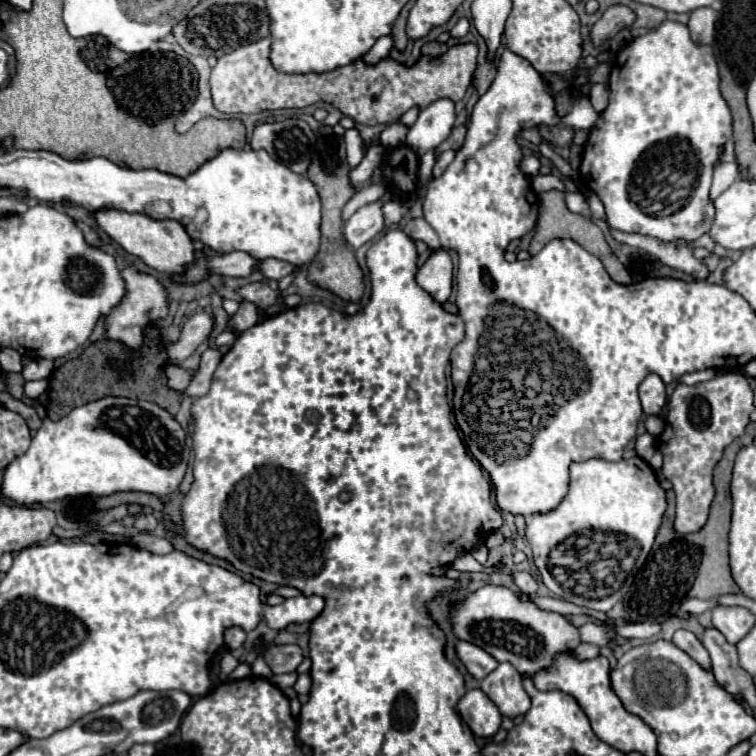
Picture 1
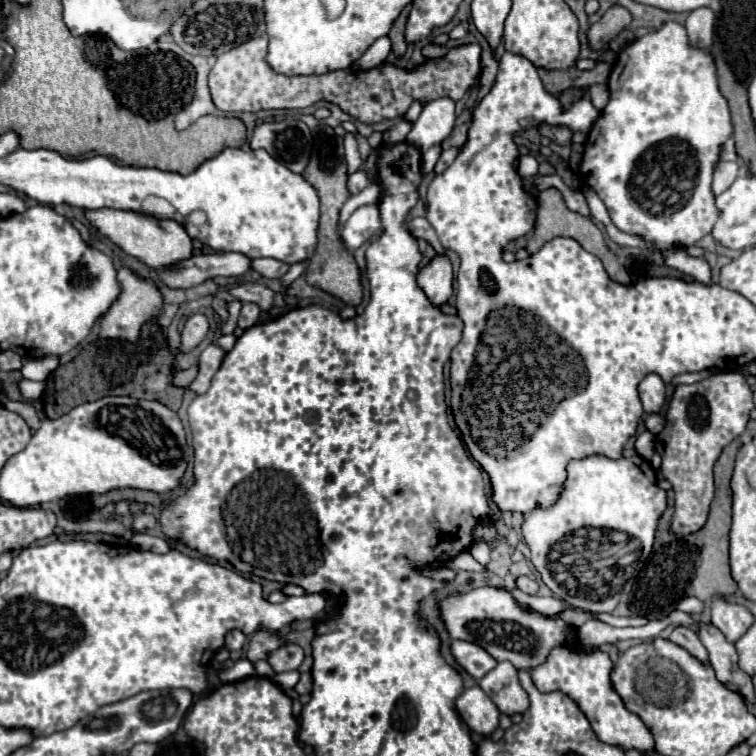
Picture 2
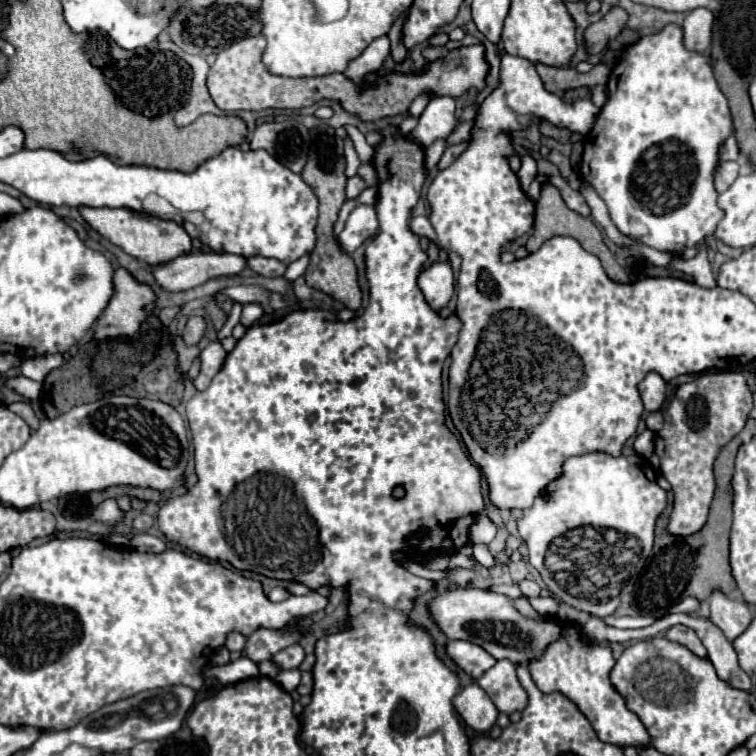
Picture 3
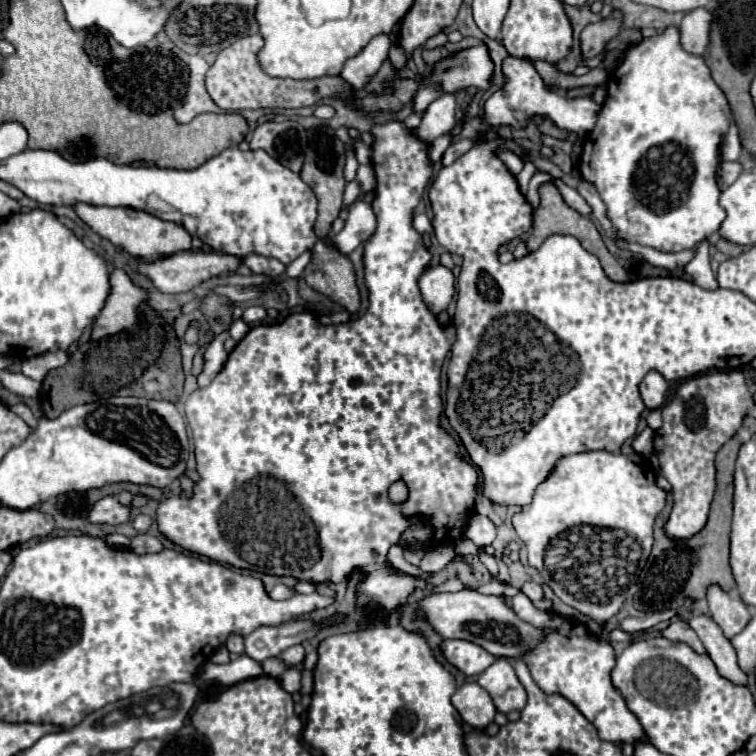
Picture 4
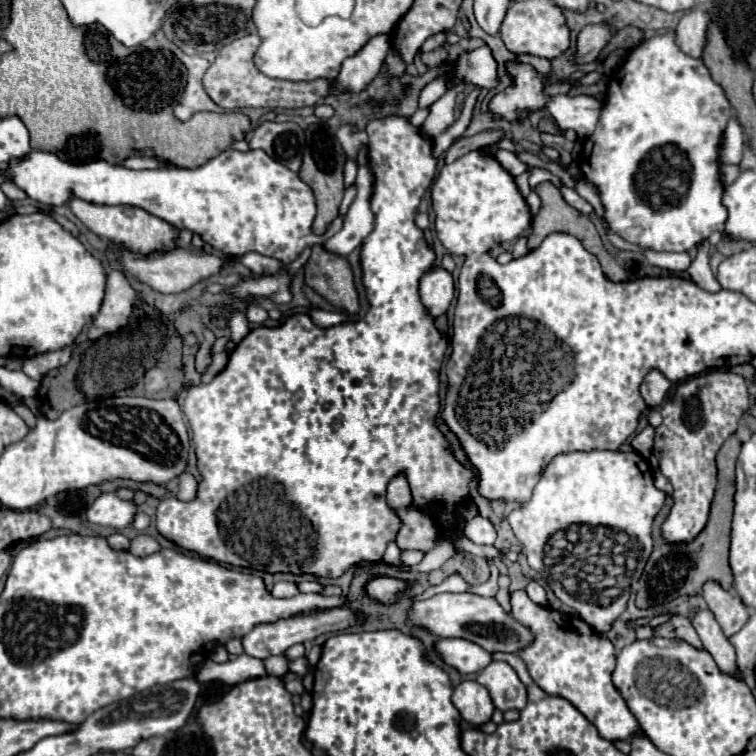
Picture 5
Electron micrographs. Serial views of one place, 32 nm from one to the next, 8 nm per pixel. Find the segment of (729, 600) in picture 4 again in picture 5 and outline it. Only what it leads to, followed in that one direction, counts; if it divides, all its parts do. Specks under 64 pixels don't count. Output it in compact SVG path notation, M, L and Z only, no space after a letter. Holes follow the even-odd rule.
M706 582L704 584L704 600L708 602L710 612L714 614L716 622L720 624L722 632L730 638L734 636L746 622L748 622L748 608L744 602L734 594L724 590L716 582Z

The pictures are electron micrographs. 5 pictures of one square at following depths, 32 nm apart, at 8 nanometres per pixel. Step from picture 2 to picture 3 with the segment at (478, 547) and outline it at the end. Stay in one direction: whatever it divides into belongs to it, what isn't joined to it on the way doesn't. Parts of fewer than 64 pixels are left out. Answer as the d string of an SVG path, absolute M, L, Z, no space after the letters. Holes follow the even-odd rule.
M475 544L473 545L474 558L485 568L492 568L494 566L494 558L489 550L488 545Z

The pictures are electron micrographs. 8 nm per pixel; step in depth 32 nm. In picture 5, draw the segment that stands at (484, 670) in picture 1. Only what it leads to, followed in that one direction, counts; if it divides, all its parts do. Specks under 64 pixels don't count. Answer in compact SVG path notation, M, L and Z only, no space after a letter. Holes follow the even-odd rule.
M442 638L438 640L436 650L446 664L454 666L462 674L478 674L492 662L490 652L484 652L478 644L460 638Z

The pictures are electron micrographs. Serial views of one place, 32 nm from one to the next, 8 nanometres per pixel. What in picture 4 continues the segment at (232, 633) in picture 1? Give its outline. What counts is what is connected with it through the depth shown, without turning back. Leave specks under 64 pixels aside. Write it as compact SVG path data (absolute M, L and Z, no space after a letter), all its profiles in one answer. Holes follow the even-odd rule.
M232 634L226 640L226 648L234 654L244 654L244 638L240 634Z

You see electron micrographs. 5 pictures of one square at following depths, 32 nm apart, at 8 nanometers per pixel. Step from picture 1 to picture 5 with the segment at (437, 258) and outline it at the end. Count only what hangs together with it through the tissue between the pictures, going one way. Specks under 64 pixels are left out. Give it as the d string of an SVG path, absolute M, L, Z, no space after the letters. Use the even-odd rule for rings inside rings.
M442 266L426 272L420 280L420 298L430 316L436 318L444 314L454 298L452 274L446 272Z

